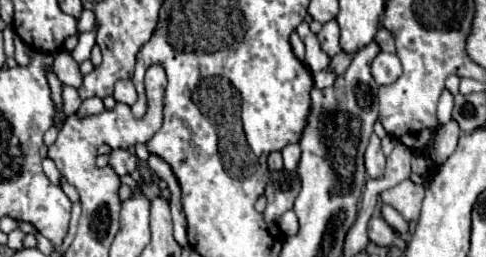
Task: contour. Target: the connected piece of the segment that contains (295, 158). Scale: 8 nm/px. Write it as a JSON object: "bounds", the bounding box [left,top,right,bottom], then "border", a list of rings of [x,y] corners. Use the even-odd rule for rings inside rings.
{"bounds":[281,145,301,171],"border":[[[299,145],[283,147],[283,149],[281,149],[281,153],[283,153],[285,169],[287,169],[287,171],[289,171],[289,169],[295,169],[295,167],[297,167],[297,163],[299,163],[299,159],[301,159],[301,149],[299,149]]]}

